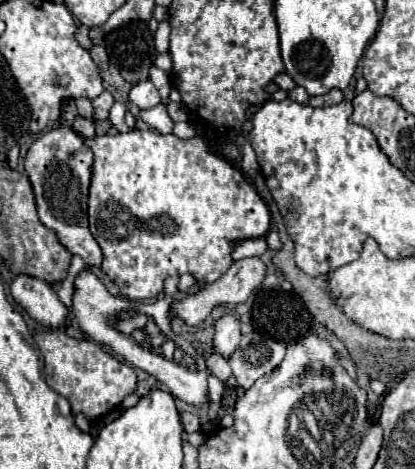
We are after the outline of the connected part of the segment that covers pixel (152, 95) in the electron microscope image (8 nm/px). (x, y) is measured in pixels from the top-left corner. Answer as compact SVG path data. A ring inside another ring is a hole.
M150 79L136 83L130 89L130 103L138 105L138 109L150 109L150 107L154 107L154 105L160 103L158 89L152 85Z

